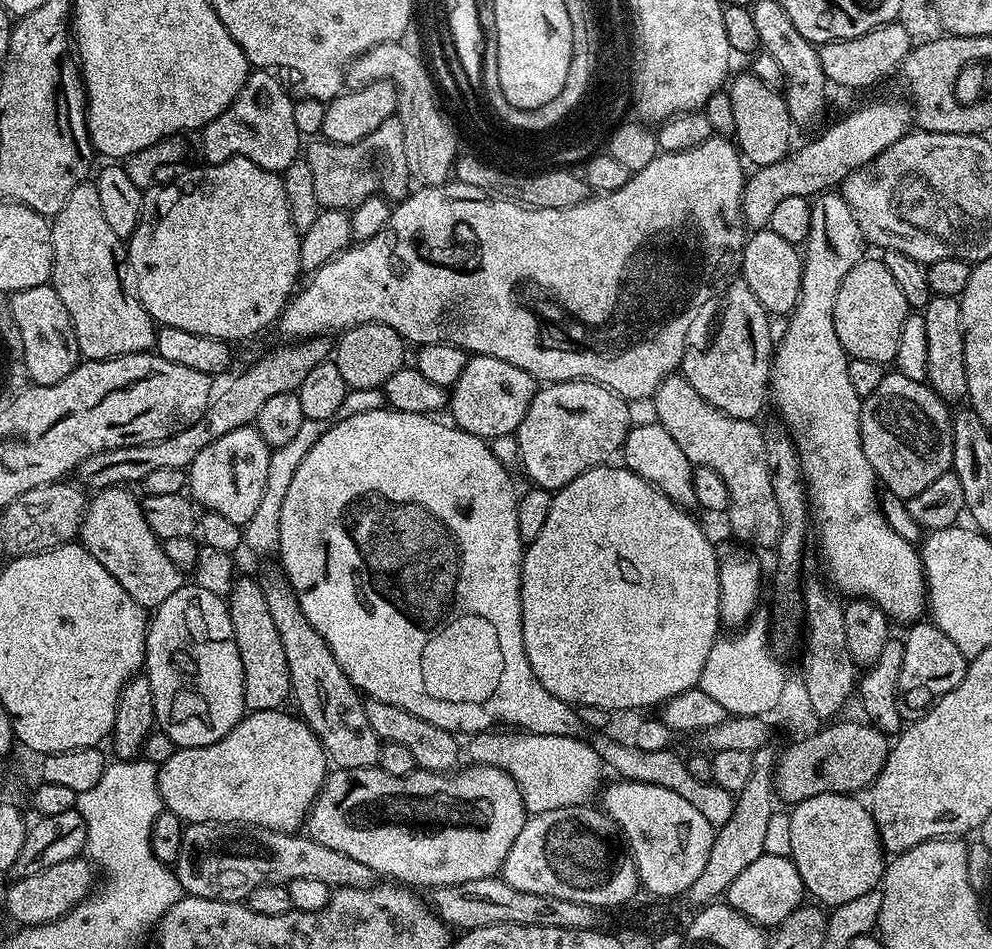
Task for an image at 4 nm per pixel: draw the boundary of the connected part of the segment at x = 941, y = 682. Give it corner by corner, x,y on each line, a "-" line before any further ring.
916,622
909,628
912,629
909,630
908,636
903,637
904,653
902,654
902,666
898,674
898,699
901,709
905,713
923,714
936,701
941,700
946,694
950,694
950,690
954,690
954,686
958,686
958,682
962,682
970,660
969,657
962,654
962,650
958,650
958,646
954,646
954,642
950,642
950,638
946,638
946,634
942,634
942,630
936,628
935,624

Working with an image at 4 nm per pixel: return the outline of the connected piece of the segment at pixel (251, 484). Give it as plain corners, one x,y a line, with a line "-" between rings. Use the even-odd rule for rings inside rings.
255,427
230,430
230,434
222,434
218,442
210,442
210,446
206,446
206,450
202,450
202,454
198,454
198,458
194,458
194,462
188,465
186,488
191,499
201,509
222,514
222,518
230,518
230,522
243,526
250,522
254,510
258,510
262,503
262,494
266,490
266,470
270,470
270,449

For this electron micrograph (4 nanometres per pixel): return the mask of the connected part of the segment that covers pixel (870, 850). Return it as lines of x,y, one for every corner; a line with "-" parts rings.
849,793
818,794
789,811
791,859
805,891
821,905
833,908
880,886
886,856
869,807

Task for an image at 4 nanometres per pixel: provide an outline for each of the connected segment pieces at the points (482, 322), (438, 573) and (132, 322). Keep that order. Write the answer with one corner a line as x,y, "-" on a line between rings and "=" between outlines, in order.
719,134
708,137
706,142
681,152
660,152
650,166
634,172
626,182
613,192
589,195
587,200
562,210
553,208
525,208
523,204
507,198
480,198
478,190
459,182
436,184
433,188
420,188
404,197
393,207
390,218
374,238
353,243
345,252
315,269
304,289
301,287
285,304
278,317
278,329
289,341
305,342
324,338
333,332
339,334
359,324
385,324
395,330
412,346
422,344
453,344
469,354
502,358
518,370
535,376
540,382
562,380
593,380
612,392
617,392
629,402
655,397
658,386
667,376
681,367
686,355
688,331
700,316
700,311
723,293
737,279
744,262
744,181
745,165
733,141
=
385,406
378,410
370,410
362,414
337,419
331,426
325,427
322,438
318,438
318,442
314,442
314,446
306,454
306,458
302,458
298,470
294,470
294,479
290,482
290,490
286,490
286,498
282,502
278,557
280,556
280,564
284,567
285,573
283,572
283,575
286,577
288,585
294,590
294,594
302,606
302,614
306,614
310,626
314,626
314,630
318,630
318,634
322,634
322,638
326,638
326,646
330,646
334,658
338,658
338,666
342,666
342,670
350,678
352,685
363,693
365,697
390,702
390,706
402,706
402,710
410,710
410,714
418,714
418,718
426,718
426,722
434,722
434,726
442,726
442,730
453,734
461,734
460,732
466,732
465,734
487,732
497,726
517,724
515,726
517,729
534,735
579,737
585,731
585,727
578,718
576,711
562,698
554,698
554,694
550,694
550,690
546,690
546,686
542,686
542,682
538,682
538,678
526,658
526,646
522,638
522,614
520,613
520,564
524,560
524,548
518,534
518,510
516,509
518,488
512,485
512,480
508,477
509,469
502,462
498,462
498,458
493,454
489,441
482,440
469,432
463,432
451,423
445,422
443,424
442,421
436,419
440,418
432,414
423,416
422,414
394,412
391,408
=
86,179
74,186
70,198
66,198
62,210
51,217
50,223
54,250
50,283
58,298
62,298
66,314
70,314
81,357
108,360
111,356
149,351
156,342
157,325
137,296
130,294
122,271
126,248
122,238
106,223
95,183

